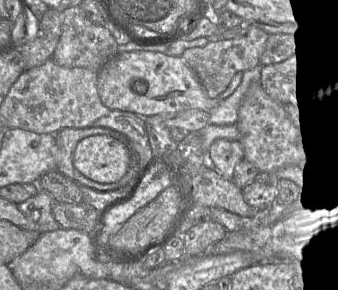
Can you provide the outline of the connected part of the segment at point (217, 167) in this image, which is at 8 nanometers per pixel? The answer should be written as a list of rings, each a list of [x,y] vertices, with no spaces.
[[[217,139],[208,151],[208,164],[223,178],[232,180],[234,168],[243,156],[244,150],[240,141]]]

